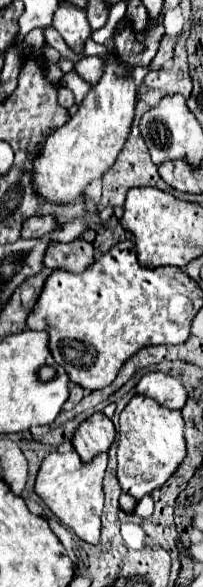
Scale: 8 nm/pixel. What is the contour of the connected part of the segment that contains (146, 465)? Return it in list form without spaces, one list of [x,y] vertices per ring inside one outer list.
[[[144,395],[132,397],[132,401],[120,413],[118,427],[118,483],[126,495],[140,501],[154,489],[160,489],[186,459],[184,419],[180,411],[160,407],[154,399]]]

